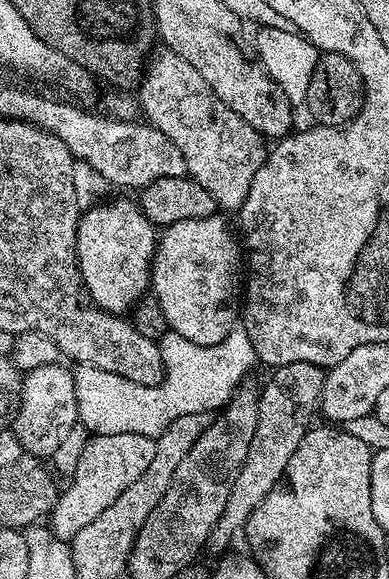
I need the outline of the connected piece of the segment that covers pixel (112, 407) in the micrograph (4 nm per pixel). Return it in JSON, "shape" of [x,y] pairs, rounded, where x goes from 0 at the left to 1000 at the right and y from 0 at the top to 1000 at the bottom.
{"shape":[[[602,566],[563,594],[491,594],[481,580],[427,573],[409,587],[424,655],[370,675],[373,715],[383,722],[321,722],[321,672],[316,649],[265,642],[242,632],[201,630],[188,639],[193,691],[206,734],[239,750],[337,746],[401,753],[419,748],[460,718],[537,715],[589,699],[599,677],[632,658],[648,632],[663,630],[661,610],[625,566]]]}

